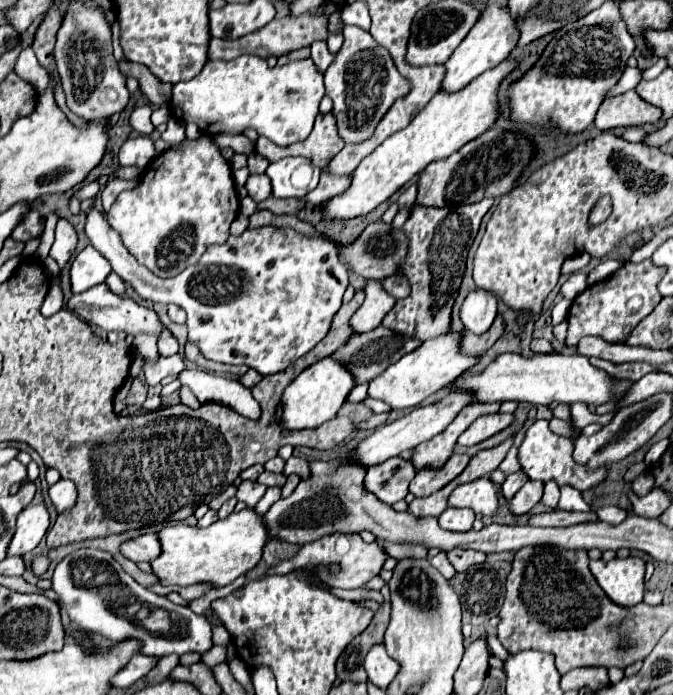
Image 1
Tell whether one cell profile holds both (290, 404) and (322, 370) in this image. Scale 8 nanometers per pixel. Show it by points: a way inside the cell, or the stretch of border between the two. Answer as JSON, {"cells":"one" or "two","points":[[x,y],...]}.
{"cells":"one","points":[[300,404]]}

